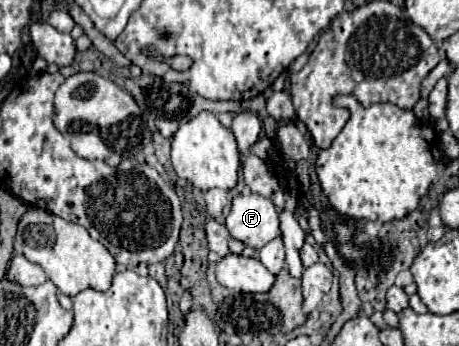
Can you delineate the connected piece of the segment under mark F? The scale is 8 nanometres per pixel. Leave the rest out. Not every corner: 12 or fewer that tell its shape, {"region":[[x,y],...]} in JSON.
{"region":[[257,193],[233,197],[225,227],[261,249],[281,235],[273,201]]}

